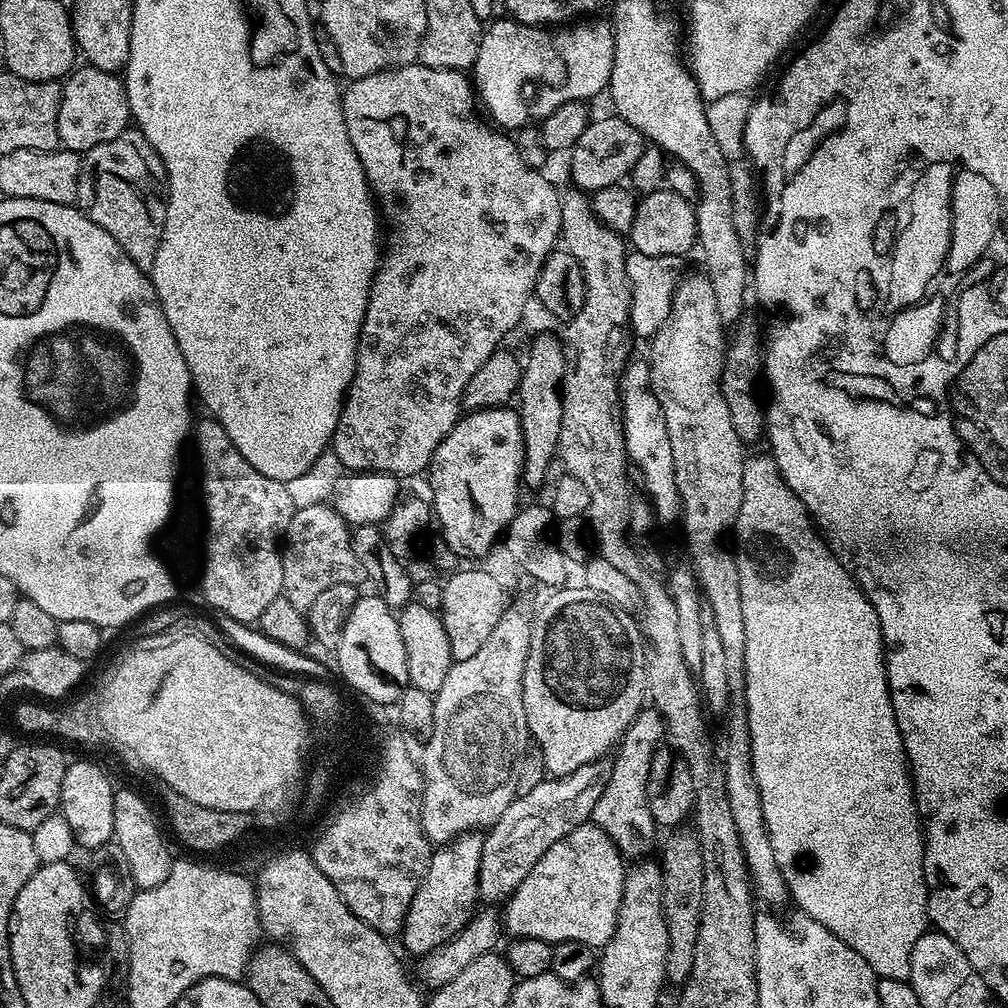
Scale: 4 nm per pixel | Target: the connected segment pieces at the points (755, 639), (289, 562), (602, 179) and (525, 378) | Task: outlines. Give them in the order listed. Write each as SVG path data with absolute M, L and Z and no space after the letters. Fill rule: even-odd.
M749 455L742 470L742 506L734 525L738 566L738 586L742 586L742 619L746 622L746 666L744 667L744 705L750 726L752 769L758 794L762 798L764 825L774 850L774 862L784 876L791 903L798 904L803 915L814 918L830 930L846 946L858 950L862 958L876 971L877 977L908 980L910 954L914 942L929 931L928 887L924 877L924 830L920 813L916 811L916 794L904 752L904 739L898 730L894 706L888 689L888 668L884 664L884 639L880 633L878 614L861 590L852 573L847 572L827 543L818 535L806 506L786 486L771 455Z
M327 503L298 508L290 518L290 526L282 541L284 557L284 591L282 595L294 606L306 610L330 586L359 585L366 576L361 557L352 545L350 526Z
M615 114L604 116L601 120L593 119L582 130L582 138L570 150L572 161L571 183L581 192L594 193L611 184L621 183L631 173L634 162L644 153L644 136L630 122Z
M559 335L540 336L532 344L532 349L522 360L520 387L518 389L518 411L524 443L524 470L522 480L525 485L536 488L548 476L548 467L557 459L562 430L562 402L560 383L564 377L564 349Z

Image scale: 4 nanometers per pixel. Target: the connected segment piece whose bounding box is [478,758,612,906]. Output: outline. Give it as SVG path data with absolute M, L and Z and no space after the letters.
M611 759L595 760L574 770L574 774L545 778L541 784L534 786L534 790L530 790L530 794L517 796L510 806L506 806L504 813L484 836L478 890L479 899L485 905L496 906L507 901L530 870L534 870L534 862L538 862L538 858L542 858L554 842L566 838L570 830L591 821L598 797L602 790L606 790L606 782L610 782L611 769Z

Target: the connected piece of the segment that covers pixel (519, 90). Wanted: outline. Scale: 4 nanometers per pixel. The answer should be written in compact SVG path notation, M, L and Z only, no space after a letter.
M496 18L484 29L478 58L470 69L478 104L489 112L491 123L501 130L519 130L533 122L543 122L558 106L575 100L591 101L591 96L603 93L614 66L614 34L607 19L592 18L589 24L572 22L567 26L537 26L520 24L514 19Z

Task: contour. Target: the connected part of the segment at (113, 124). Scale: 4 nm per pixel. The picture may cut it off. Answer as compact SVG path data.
M91 66L83 67L77 67L63 81L58 106L60 148L81 154L94 146L102 146L102 142L110 142L110 138L118 138L118 134L122 134L130 124L128 90L123 79Z

